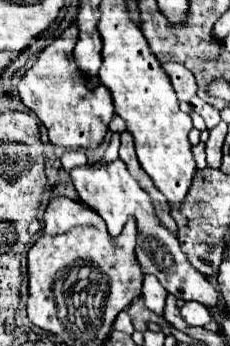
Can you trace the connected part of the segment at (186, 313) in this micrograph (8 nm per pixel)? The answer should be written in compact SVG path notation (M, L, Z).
M187 302L181 308L181 316L189 326L205 326L205 324L209 324L213 320L209 308L203 306L201 302Z

